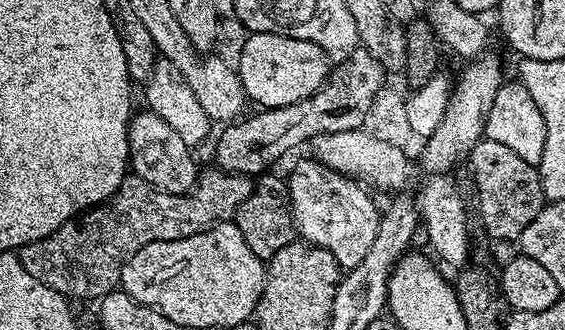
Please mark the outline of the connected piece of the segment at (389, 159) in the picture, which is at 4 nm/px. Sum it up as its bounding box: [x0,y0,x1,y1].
[312,128,414,191]

